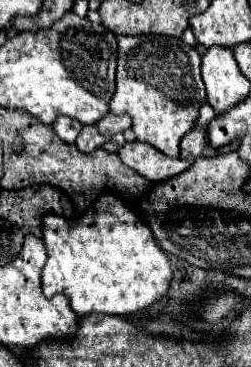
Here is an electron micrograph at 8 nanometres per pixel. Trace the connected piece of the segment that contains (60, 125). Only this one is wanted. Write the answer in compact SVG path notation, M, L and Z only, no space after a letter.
M60 116L52 126L58 132L58 136L62 140L66 140L68 144L72 144L76 140L76 136L80 134L80 130L82 130L82 124L78 124L78 120L70 120L68 116Z

